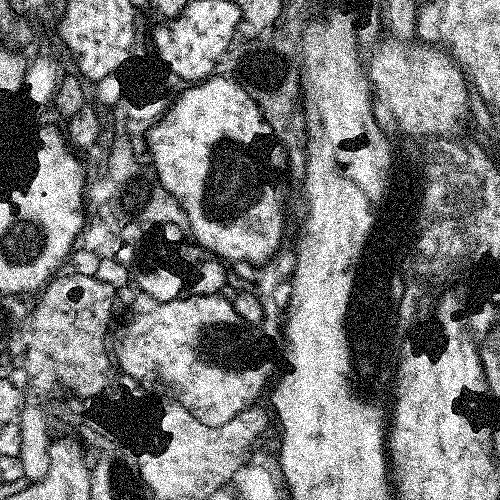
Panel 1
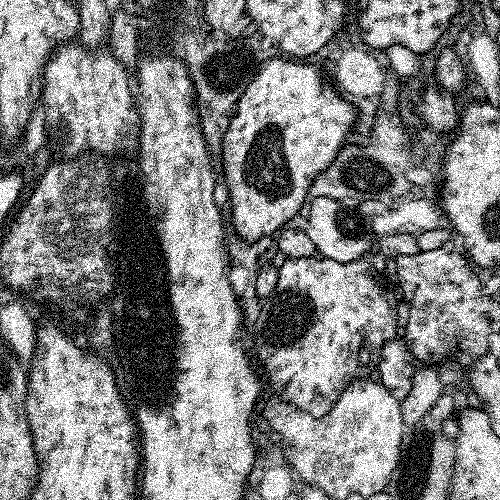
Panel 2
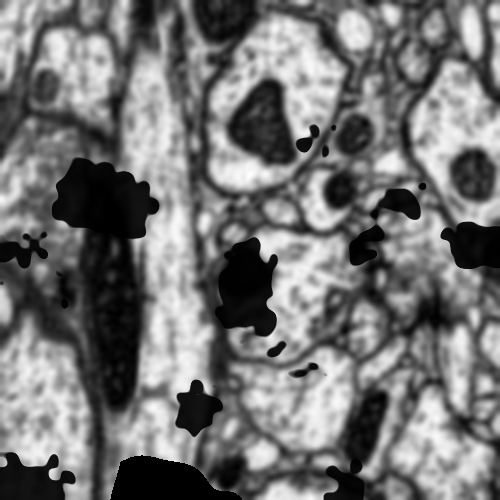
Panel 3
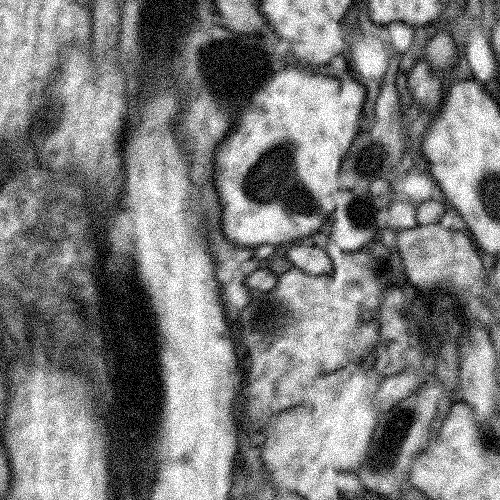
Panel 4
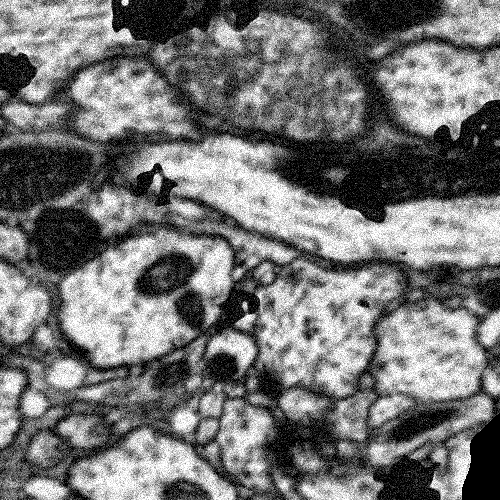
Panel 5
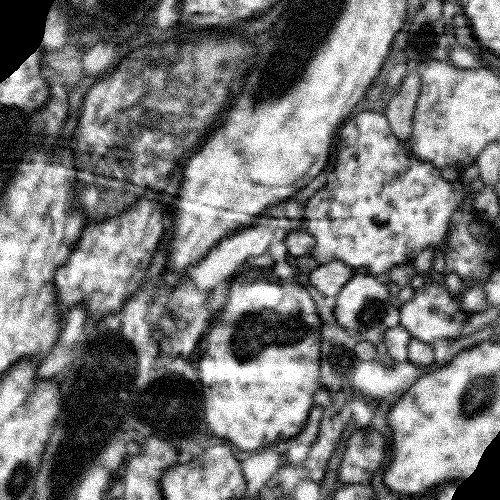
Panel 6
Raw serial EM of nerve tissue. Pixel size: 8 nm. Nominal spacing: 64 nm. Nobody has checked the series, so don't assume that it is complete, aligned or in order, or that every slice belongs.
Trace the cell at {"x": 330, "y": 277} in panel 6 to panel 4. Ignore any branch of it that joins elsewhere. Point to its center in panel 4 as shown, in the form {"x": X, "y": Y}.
{"x": 314, "y": 261}

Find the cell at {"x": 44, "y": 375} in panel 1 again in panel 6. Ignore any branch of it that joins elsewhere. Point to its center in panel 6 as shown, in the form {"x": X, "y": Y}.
{"x": 431, "y": 313}

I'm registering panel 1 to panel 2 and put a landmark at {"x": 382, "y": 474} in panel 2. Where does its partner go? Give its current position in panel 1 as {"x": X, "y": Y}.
{"x": 159, "y": 488}

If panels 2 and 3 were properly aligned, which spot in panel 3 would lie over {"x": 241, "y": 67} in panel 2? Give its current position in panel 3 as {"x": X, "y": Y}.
{"x": 237, "y": 9}

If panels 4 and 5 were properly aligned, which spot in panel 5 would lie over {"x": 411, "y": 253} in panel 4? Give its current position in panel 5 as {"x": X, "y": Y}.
{"x": 246, "y": 416}

